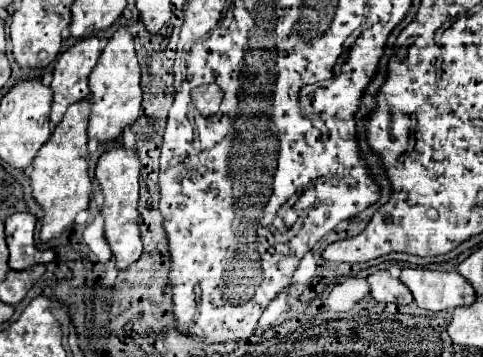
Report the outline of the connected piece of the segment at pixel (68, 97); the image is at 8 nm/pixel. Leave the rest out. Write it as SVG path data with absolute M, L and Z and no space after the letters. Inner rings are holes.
M89 36L77 40L69 50L59 54L57 64L53 66L53 108L51 122L59 124L67 108L77 100L89 96L89 74L97 64L101 54L99 38Z

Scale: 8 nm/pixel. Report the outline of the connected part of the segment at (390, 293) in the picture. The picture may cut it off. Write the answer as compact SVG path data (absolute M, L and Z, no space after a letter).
M377 270L367 278L371 286L371 296L377 302L395 302L395 304L411 304L413 296L409 288L405 288L397 278L391 278L387 270Z

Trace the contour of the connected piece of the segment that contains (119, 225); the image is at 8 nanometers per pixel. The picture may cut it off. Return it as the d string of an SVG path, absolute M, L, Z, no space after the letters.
M117 144L113 150L101 154L95 168L95 178L99 180L105 202L103 202L103 214L105 214L105 236L111 246L111 252L117 260L117 268L127 268L133 264L141 252L141 234L139 234L139 172L141 172L141 160L137 150L129 150L123 144Z

